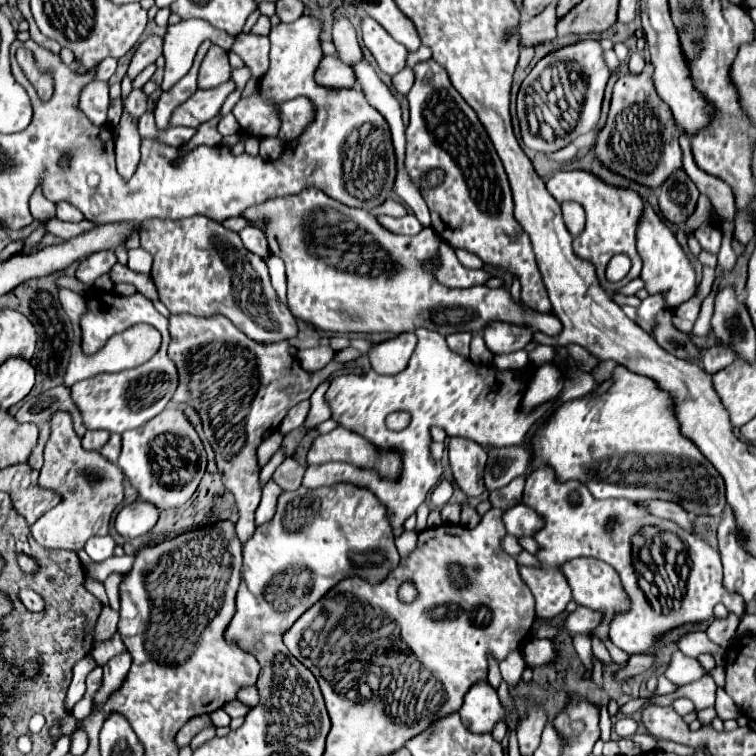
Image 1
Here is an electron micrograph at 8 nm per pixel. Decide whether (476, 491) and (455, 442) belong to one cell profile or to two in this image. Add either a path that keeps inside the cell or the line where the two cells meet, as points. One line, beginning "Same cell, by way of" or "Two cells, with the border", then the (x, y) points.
Same cell, by way of (467, 467)

